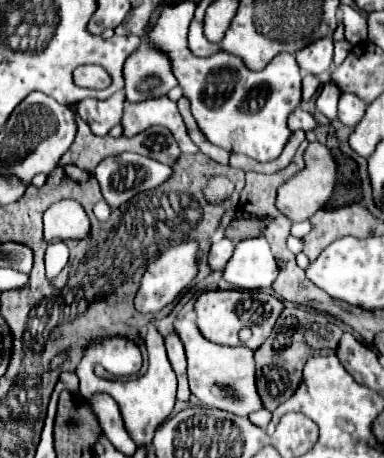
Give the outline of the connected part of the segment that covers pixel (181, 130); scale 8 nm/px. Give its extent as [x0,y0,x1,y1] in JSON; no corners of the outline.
[122,96,198,154]

